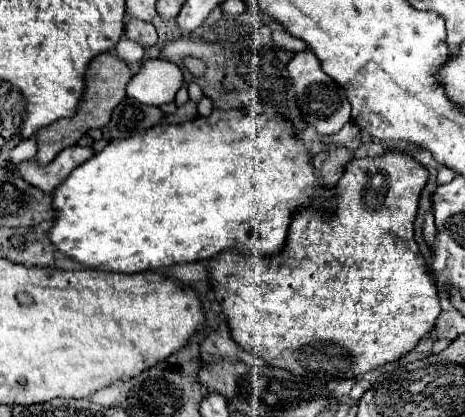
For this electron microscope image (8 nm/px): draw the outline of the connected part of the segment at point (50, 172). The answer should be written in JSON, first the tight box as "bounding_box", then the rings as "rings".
{"bounding_box":[18,147,94,193],"rings":[[[66,147],[48,167],[38,167],[36,161],[24,161],[18,165],[22,179],[42,189],[44,193],[52,193],[78,165],[88,161],[94,155],[92,147]]]}

